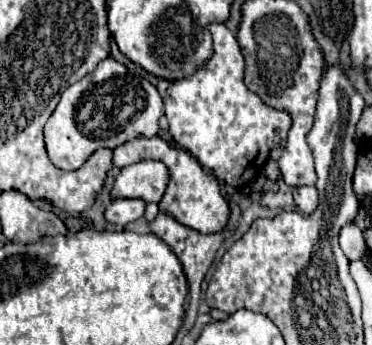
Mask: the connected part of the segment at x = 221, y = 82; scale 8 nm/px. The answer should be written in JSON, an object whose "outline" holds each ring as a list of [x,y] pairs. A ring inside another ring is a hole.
{"outline":[[[210,23],[208,31],[214,41],[212,57],[190,77],[170,83],[164,107],[174,141],[192,153],[202,167],[214,171],[220,181],[238,187],[262,171],[270,149],[286,139],[292,121],[288,113],[268,109],[260,97],[248,93],[244,85],[244,57],[232,31],[224,23]]]}

